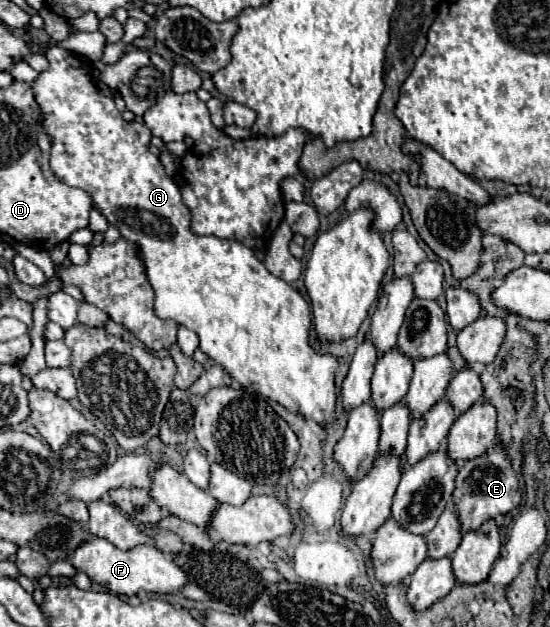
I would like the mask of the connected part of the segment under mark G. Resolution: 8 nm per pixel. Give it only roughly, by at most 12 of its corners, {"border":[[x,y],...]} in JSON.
{"border":[[81,54],[31,86],[57,180],[139,246],[155,314],[331,424],[337,358],[245,244],[193,234]]}

